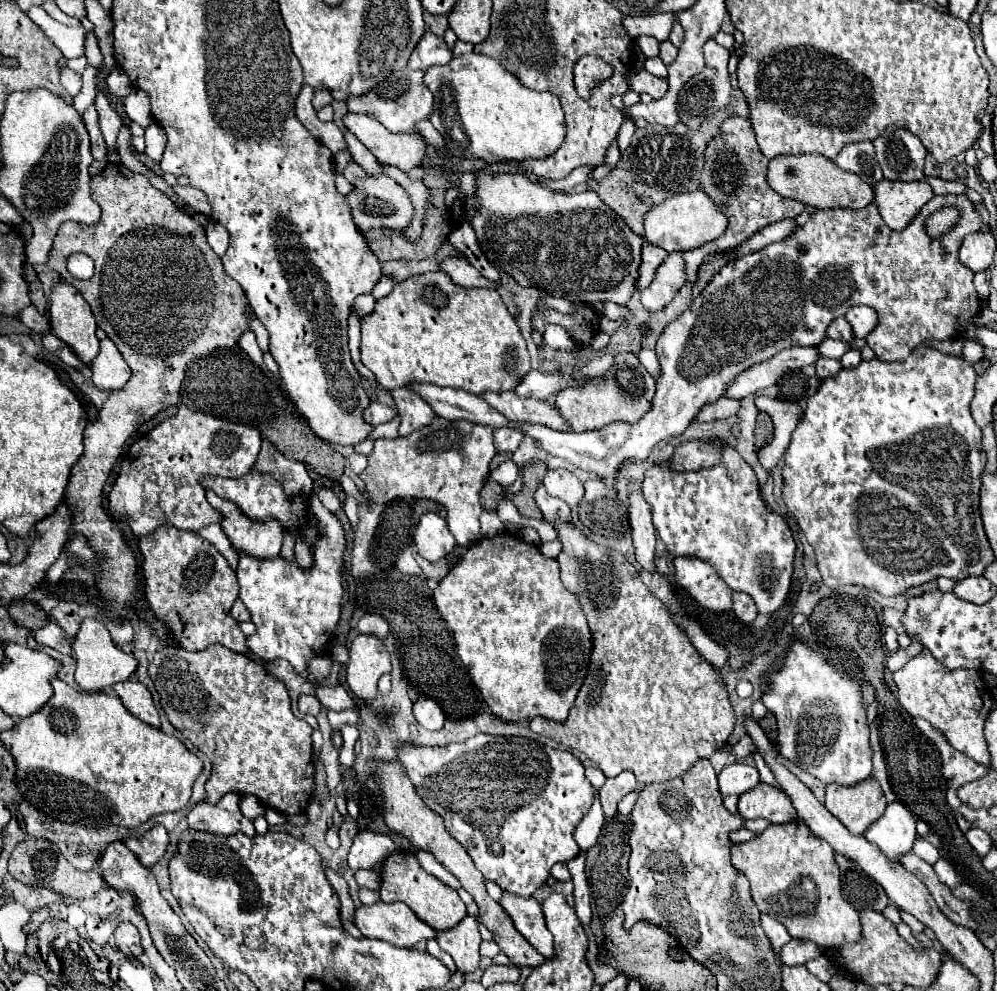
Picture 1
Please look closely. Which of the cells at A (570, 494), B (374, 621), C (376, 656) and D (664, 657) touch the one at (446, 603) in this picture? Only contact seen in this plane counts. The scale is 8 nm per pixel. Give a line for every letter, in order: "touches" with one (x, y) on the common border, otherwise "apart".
A: apart
B: apart
C: apart
D: touches (588, 654)

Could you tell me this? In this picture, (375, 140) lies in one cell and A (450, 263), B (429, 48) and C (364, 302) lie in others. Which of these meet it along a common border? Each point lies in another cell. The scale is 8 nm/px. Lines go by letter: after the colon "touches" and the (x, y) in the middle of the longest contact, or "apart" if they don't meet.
A: apart
B: apart
C: apart

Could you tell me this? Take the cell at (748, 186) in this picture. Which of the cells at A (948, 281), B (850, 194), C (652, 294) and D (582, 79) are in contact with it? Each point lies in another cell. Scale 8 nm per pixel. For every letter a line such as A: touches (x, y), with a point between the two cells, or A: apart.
A: touches (670, 323)
B: touches (776, 191)
C: touches (679, 288)
D: apart

